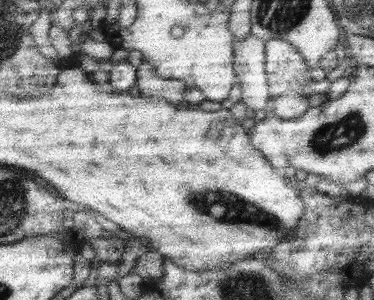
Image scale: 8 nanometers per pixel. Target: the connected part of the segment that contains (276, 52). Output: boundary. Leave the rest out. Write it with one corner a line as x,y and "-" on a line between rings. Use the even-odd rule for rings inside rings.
274,38
267,43
267,72
269,75
270,95
273,99
298,90
301,94
309,94
307,86
311,84
312,66
309,66
303,53
287,39

